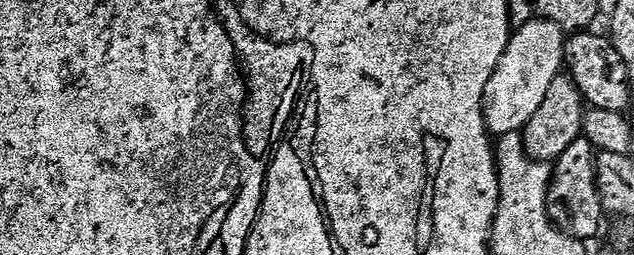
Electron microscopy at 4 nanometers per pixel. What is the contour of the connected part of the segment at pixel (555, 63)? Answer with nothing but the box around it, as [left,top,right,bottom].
[483,18,565,138]

